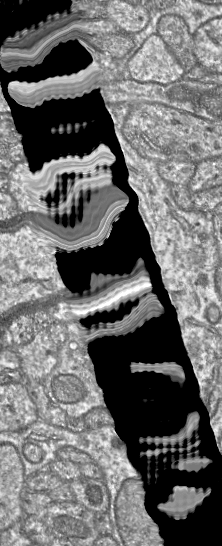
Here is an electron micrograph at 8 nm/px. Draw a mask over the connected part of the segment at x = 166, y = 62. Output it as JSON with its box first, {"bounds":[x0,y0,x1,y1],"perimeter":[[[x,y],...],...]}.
{"bounds":[126,33,184,85],"perimeter":[[[157,33],[142,43],[126,65],[127,77],[140,83],[166,85],[182,79],[184,74],[182,65]]]}

